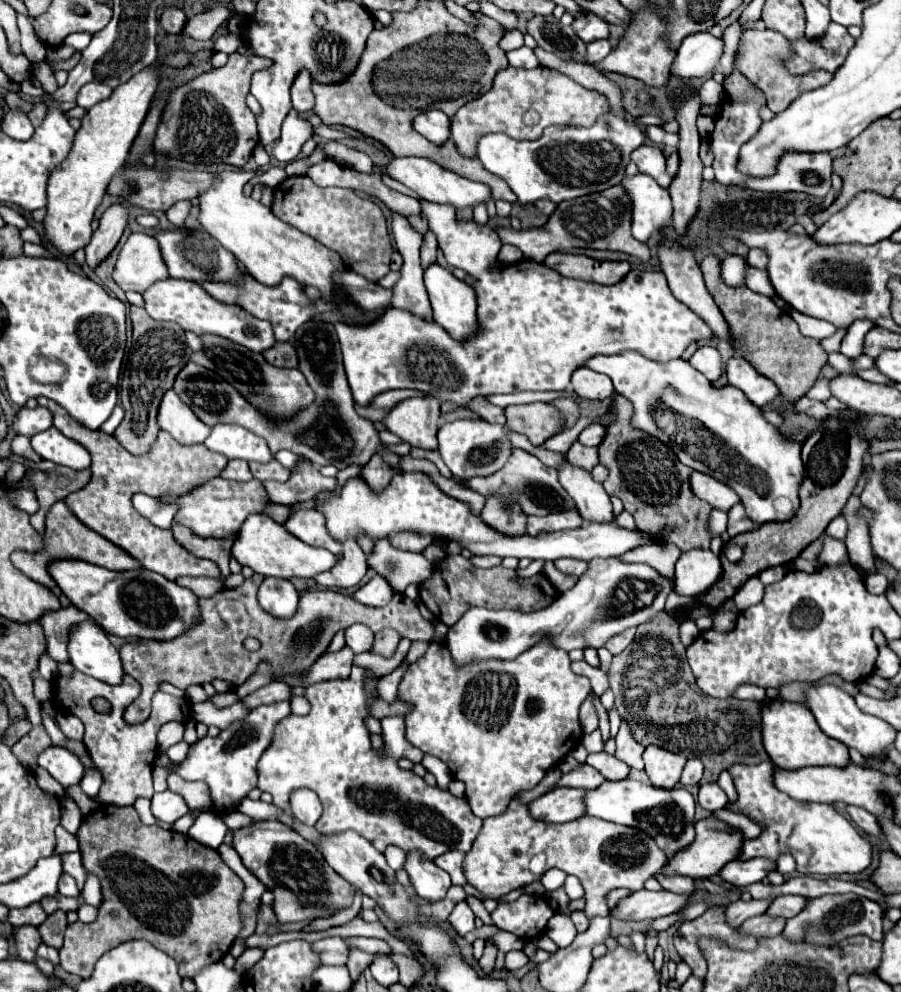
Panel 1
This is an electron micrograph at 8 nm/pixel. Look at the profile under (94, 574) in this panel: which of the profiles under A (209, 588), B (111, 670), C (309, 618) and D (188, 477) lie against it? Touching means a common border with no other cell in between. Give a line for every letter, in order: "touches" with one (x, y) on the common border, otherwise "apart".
A: touches (186, 588)
B: touches (99, 625)
C: touches (177, 636)
D: touches (159, 573)

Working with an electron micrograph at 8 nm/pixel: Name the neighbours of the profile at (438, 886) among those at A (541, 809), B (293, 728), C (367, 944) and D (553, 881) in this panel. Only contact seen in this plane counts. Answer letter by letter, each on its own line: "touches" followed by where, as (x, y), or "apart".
A: apart
B: touches (421, 854)
C: apart
D: apart

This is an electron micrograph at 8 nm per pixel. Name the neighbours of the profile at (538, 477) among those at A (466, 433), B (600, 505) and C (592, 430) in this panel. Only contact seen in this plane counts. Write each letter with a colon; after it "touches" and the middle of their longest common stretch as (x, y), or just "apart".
A: touches (494, 472)
B: touches (566, 489)
C: apart

